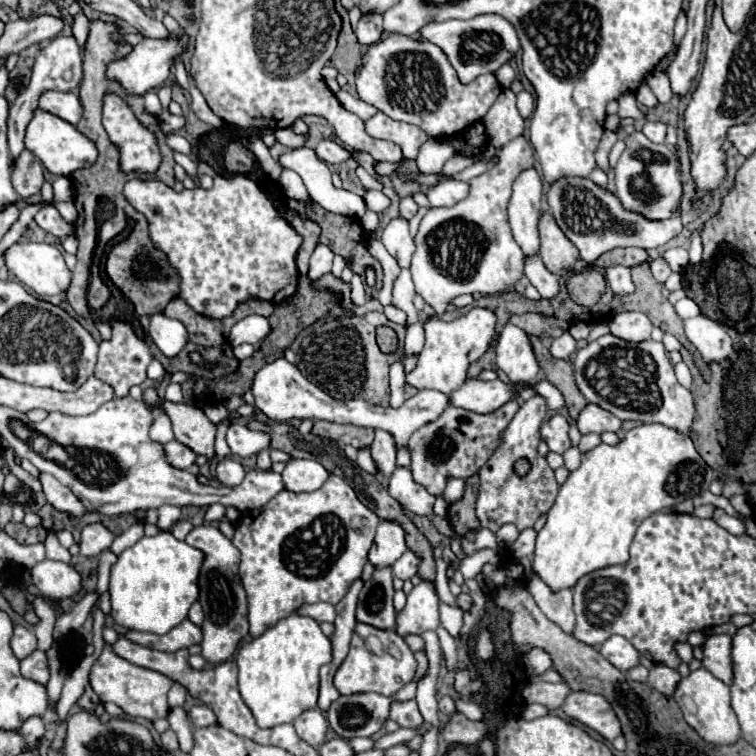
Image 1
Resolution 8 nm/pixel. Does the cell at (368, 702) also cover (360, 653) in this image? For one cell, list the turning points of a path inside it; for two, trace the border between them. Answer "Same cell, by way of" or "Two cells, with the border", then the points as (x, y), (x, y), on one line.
Two cells, with the border (341, 696), (369, 692), (394, 696), (402, 687), (405, 687), (410, 681), (414, 680)

